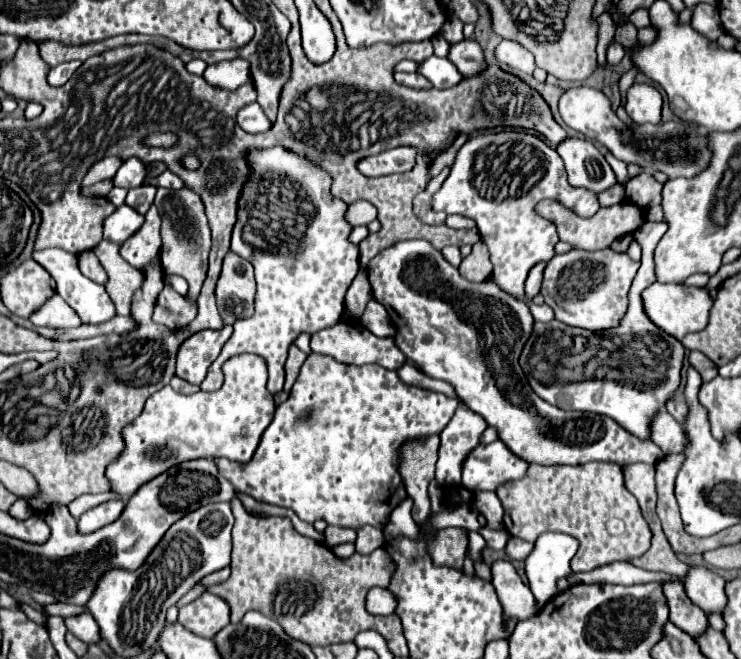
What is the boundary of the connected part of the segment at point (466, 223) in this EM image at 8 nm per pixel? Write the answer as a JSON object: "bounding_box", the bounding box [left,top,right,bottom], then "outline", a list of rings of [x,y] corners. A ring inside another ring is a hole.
{"bounding_box":[446,216,476,230],"outline":[[[448,216],[446,224],[452,226],[452,228],[458,228],[458,230],[462,230],[462,228],[476,228],[476,222],[466,218],[466,216]]]}

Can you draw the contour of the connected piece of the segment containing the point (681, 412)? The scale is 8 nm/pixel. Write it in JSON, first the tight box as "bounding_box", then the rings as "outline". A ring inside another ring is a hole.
{"bounding_box":[666,398,688,422],"outline":[[[672,398],[672,400],[668,400],[668,404],[666,404],[666,410],[678,420],[678,422],[684,422],[686,420],[686,416],[688,416],[688,404],[682,400],[676,400],[676,398]]]}

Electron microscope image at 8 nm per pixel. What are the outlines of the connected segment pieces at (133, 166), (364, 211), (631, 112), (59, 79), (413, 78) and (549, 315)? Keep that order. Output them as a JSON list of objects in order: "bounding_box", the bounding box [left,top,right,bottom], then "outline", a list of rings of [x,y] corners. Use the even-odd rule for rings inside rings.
[{"bounding_box":[114,158,146,188],"outline":[[[128,158],[122,162],[120,170],[114,176],[114,186],[122,186],[122,188],[134,188],[140,186],[146,178],[146,170],[144,170],[144,162],[140,158]]]},{"bounding_box":[348,200,378,226],"outline":[[[358,200],[348,206],[348,222],[354,226],[370,224],[372,220],[376,220],[376,216],[378,216],[378,210],[366,200]]]},{"bounding_box":[626,84,662,124],"outline":[[[632,84],[626,94],[626,112],[636,124],[658,124],[662,96],[650,84]]]},{"bounding_box":[48,60,80,86],"outline":[[[78,60],[62,62],[62,64],[54,66],[54,68],[50,68],[50,72],[48,72],[48,82],[50,82],[52,86],[62,86],[62,84],[66,84],[66,82],[70,80],[78,68],[80,68],[80,61]]]},{"bounding_box":[394,72,432,90],"outline":[[[396,72],[396,74],[394,74],[394,78],[396,78],[396,82],[398,82],[398,84],[408,86],[408,88],[416,88],[416,90],[428,90],[428,88],[432,88],[432,84],[430,84],[424,76],[420,76],[420,74]]]},{"bounding_box":[530,304,554,322],"outline":[[[530,304],[530,310],[532,310],[534,320],[538,320],[538,322],[552,322],[554,320],[554,310],[548,304],[542,304],[542,306]]]}]

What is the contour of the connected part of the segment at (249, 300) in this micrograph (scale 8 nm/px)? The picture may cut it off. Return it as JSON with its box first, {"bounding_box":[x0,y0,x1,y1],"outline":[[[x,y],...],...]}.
{"bounding_box":[216,252,256,324],"outline":[[[228,252],[216,282],[216,302],[224,324],[234,324],[238,318],[252,316],[254,292],[256,282],[252,264],[238,254]]]}

